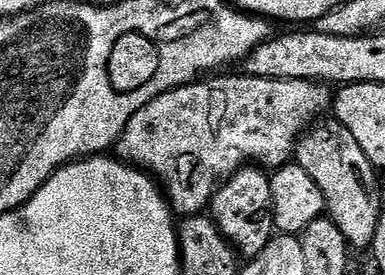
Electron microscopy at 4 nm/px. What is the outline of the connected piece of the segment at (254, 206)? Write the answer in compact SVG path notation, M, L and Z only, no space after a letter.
M249 164L220 183L210 203L210 217L241 259L257 258L274 237L272 220L272 180L263 169Z

